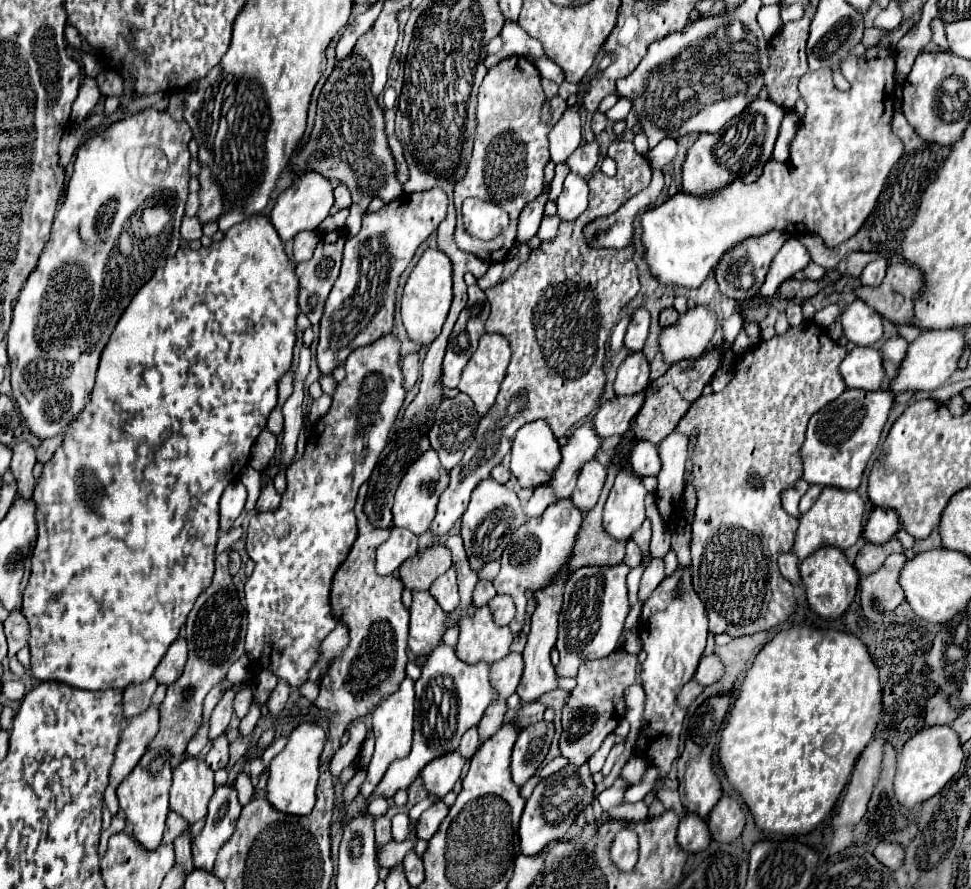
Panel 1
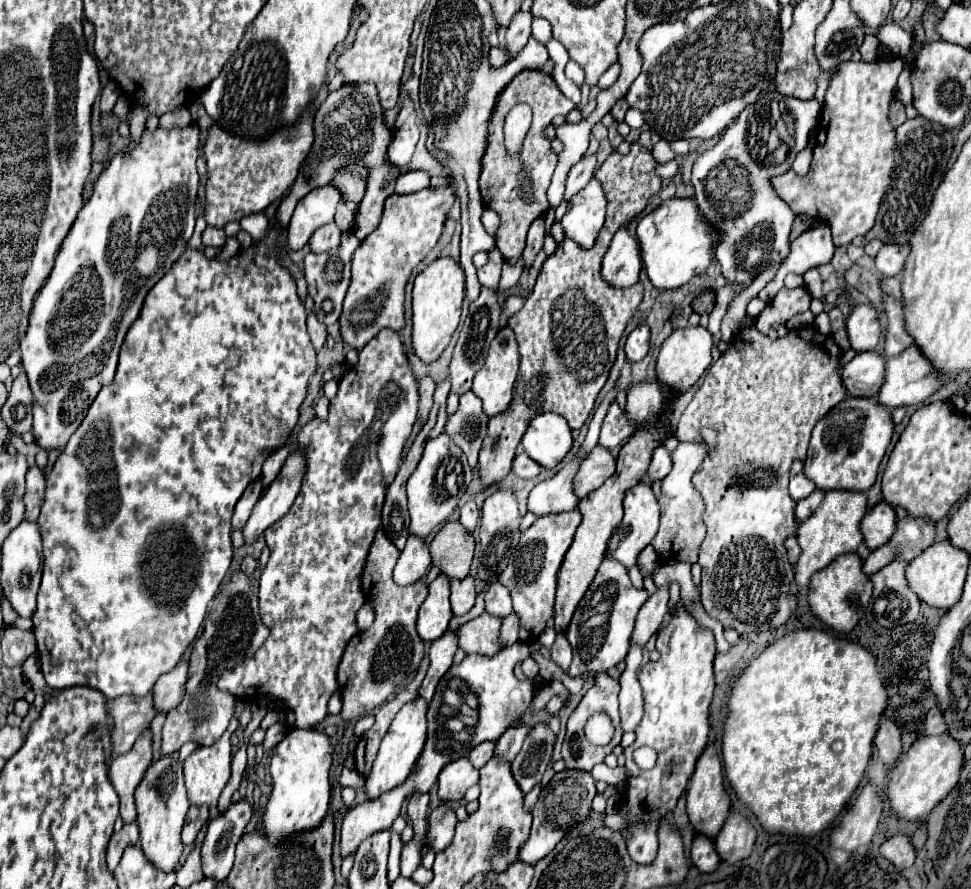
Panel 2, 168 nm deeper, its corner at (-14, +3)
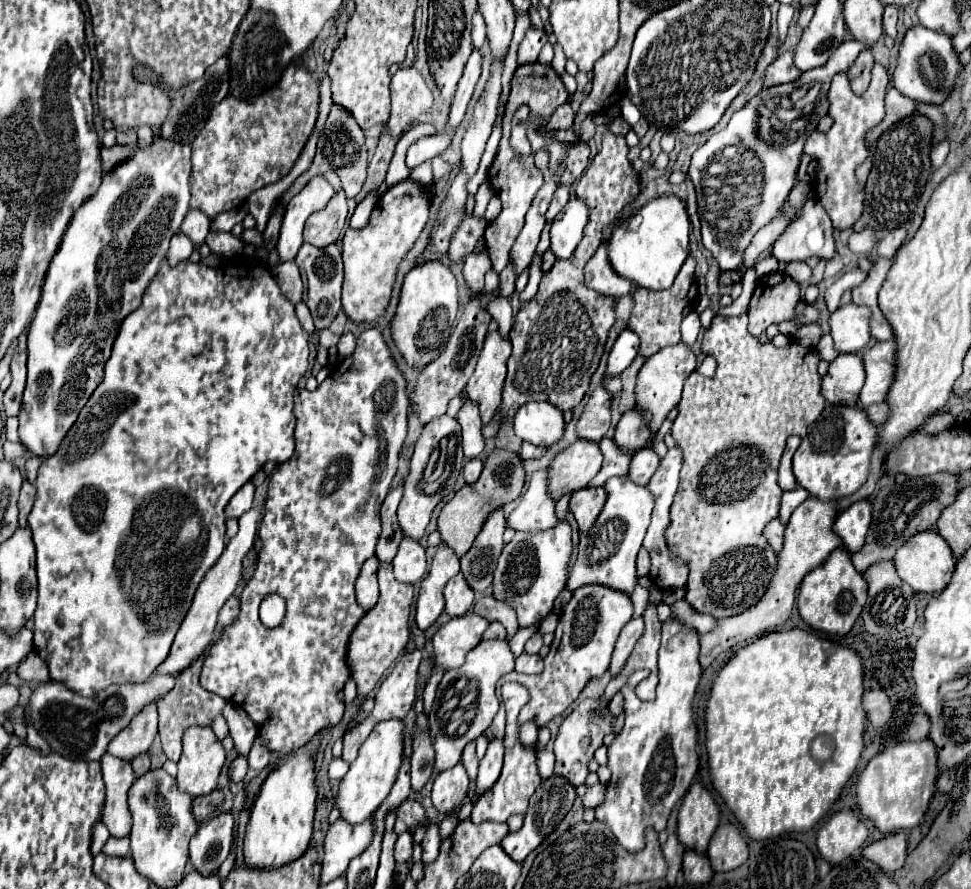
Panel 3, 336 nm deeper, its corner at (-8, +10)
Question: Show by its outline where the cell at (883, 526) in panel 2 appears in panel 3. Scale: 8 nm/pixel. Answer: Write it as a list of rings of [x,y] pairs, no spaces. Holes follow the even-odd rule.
[[[861,499],[861,501],[853,503],[849,509],[845,509],[837,517],[833,531],[837,535],[841,535],[843,547],[849,553],[855,553],[855,551],[859,551],[863,547],[867,531],[869,531],[869,525],[873,521],[873,513],[871,511],[873,511],[871,501],[869,499]]]

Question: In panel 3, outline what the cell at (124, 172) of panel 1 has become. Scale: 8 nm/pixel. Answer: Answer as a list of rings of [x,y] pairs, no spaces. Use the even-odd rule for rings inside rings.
[[[159,137],[147,149],[137,151],[105,173],[97,193],[75,211],[45,275],[41,299],[27,333],[27,387],[19,413],[19,437],[29,453],[43,459],[53,455],[91,397],[91,391],[103,379],[103,367],[111,355],[121,321],[141,305],[147,285],[167,255],[169,239],[179,233],[189,211],[189,175],[191,145]]]

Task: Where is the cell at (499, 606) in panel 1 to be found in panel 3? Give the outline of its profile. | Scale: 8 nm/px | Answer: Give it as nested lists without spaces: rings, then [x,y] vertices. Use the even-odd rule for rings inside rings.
[[[491,623],[487,627],[483,639],[499,639],[499,641],[503,641],[503,639],[507,639],[507,631],[505,631],[505,627],[501,623]]]

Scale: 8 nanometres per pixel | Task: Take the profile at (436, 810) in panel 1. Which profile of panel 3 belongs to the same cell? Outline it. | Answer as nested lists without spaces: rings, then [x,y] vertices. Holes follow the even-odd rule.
[[[429,823],[423,841],[421,841],[421,849],[423,849],[423,863],[431,863],[433,859],[437,859],[439,855],[439,845],[441,845],[441,833],[439,833],[439,825],[437,823]]]

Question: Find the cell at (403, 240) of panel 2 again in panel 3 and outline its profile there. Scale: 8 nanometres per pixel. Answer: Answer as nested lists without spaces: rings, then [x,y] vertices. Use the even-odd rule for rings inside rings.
[[[405,179],[389,187],[381,195],[367,227],[359,229],[357,233],[353,229],[345,231],[343,235],[343,263],[345,263],[343,311],[349,321],[373,323],[385,313],[385,309],[389,307],[397,267],[415,245],[423,227],[427,225],[429,209],[431,209],[429,191],[423,189],[419,183],[415,183],[413,179]]]

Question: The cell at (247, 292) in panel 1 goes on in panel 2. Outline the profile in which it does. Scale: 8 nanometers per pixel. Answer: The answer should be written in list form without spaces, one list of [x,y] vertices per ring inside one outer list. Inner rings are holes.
[[[273,222],[271,224],[271,230],[269,234],[263,238],[263,242],[259,242],[257,248],[249,248],[249,250],[241,250],[239,254],[235,254],[231,260],[227,262],[219,262],[215,258],[205,258],[205,254],[201,250],[191,250],[187,248],[181,256],[179,256],[179,262],[175,262],[175,266],[171,266],[171,270],[151,288],[151,294],[147,294],[145,298],[145,304],[143,304],[143,310],[141,310],[141,316],[137,318],[137,322],[131,326],[131,330],[127,332],[127,338],[123,340],[123,346],[121,346],[121,354],[119,354],[119,366],[117,366],[117,374],[113,378],[113,382],[109,386],[105,386],[95,402],[91,404],[89,408],[89,414],[85,416],[85,420],[81,422],[81,426],[75,430],[75,434],[69,438],[65,450],[59,454],[53,470],[49,472],[47,476],[47,482],[45,482],[45,500],[43,500],[43,508],[41,508],[41,514],[39,514],[39,520],[37,520],[37,526],[39,526],[39,532],[41,532],[41,538],[43,538],[43,578],[41,578],[41,588],[39,588],[39,598],[37,598],[37,612],[33,614],[33,630],[35,630],[35,636],[37,636],[37,652],[39,652],[39,660],[41,660],[41,672],[45,676],[45,682],[51,690],[63,690],[63,688],[71,688],[71,686],[89,686],[89,688],[95,688],[99,690],[105,698],[119,698],[119,696],[145,696],[151,692],[153,684],[157,682],[157,678],[161,674],[167,674],[171,672],[177,662],[181,660],[183,652],[187,650],[187,646],[195,640],[197,636],[197,630],[207,614],[207,608],[209,608],[209,602],[213,600],[213,596],[217,594],[229,566],[231,566],[231,558],[233,558],[233,546],[231,546],[231,516],[233,516],[233,508],[237,504],[237,500],[241,498],[243,490],[255,482],[259,476],[261,476],[261,466],[263,462],[269,458],[271,452],[283,448],[299,420],[299,406],[301,402],[305,400],[307,396],[307,386],[309,386],[309,378],[315,374],[317,370],[317,352],[309,340],[309,334],[307,334],[307,312],[305,312],[305,306],[303,302],[299,300],[297,296],[297,286],[295,286],[295,280],[291,278],[289,270],[285,270],[279,260],[277,260],[277,250],[281,246],[279,242],[279,226]]]

